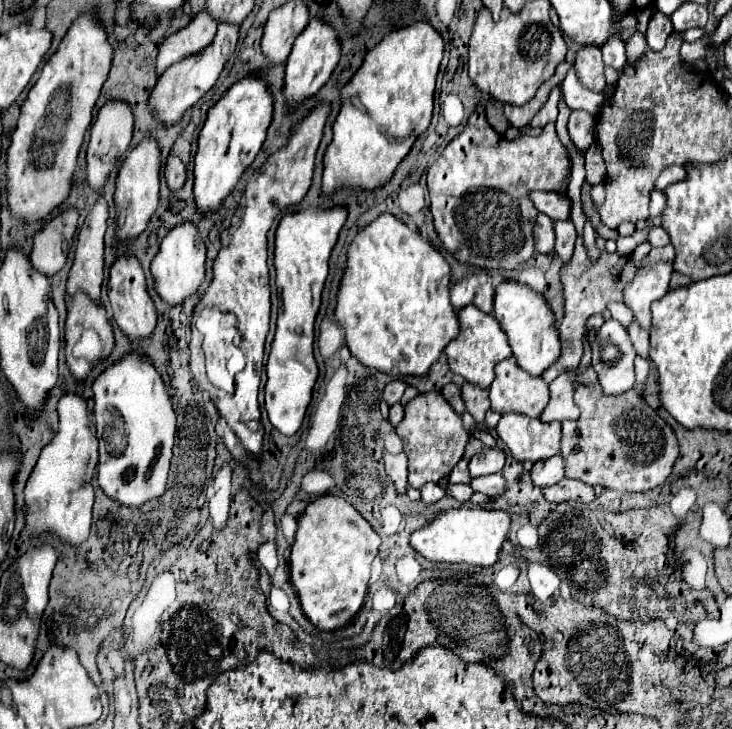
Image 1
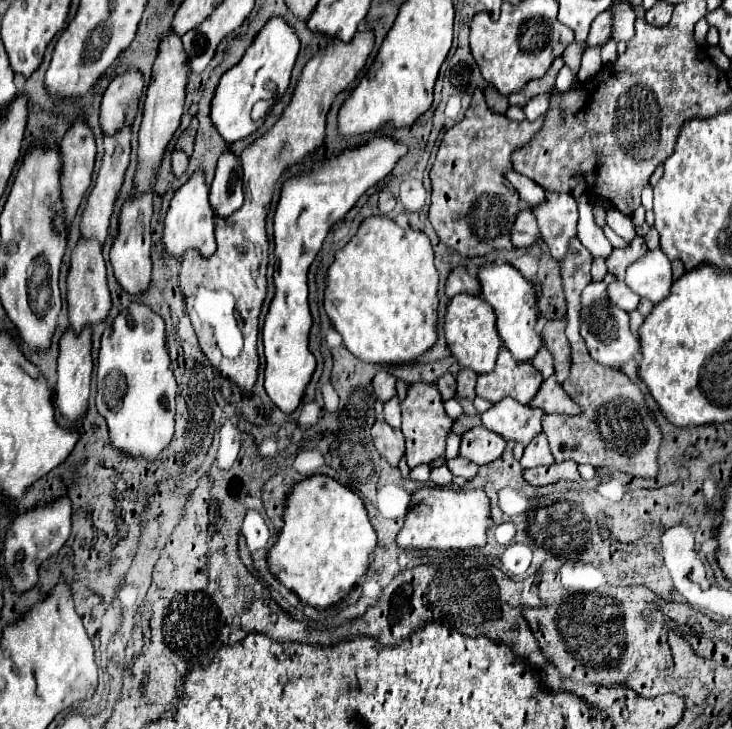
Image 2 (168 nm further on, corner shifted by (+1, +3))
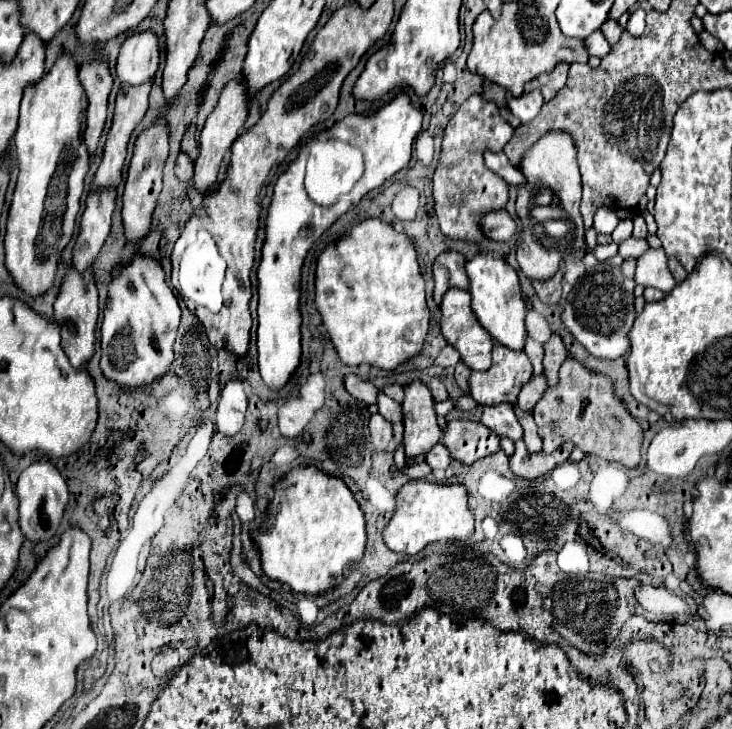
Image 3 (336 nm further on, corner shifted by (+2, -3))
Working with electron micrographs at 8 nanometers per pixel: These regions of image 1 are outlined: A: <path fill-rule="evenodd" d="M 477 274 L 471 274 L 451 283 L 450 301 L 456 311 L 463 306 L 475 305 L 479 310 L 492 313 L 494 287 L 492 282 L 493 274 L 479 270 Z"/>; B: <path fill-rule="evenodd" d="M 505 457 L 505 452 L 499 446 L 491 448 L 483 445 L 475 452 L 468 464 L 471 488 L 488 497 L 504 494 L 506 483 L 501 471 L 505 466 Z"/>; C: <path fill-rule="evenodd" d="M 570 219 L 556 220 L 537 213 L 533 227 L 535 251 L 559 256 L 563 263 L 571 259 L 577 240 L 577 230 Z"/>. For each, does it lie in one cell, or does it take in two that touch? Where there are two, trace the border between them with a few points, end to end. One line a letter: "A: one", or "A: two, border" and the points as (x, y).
A: one
B: two, border (500, 472), (496, 471), (487, 475), (472, 477)
C: two, border (554, 221), (555, 241), (552, 247), (553, 253)

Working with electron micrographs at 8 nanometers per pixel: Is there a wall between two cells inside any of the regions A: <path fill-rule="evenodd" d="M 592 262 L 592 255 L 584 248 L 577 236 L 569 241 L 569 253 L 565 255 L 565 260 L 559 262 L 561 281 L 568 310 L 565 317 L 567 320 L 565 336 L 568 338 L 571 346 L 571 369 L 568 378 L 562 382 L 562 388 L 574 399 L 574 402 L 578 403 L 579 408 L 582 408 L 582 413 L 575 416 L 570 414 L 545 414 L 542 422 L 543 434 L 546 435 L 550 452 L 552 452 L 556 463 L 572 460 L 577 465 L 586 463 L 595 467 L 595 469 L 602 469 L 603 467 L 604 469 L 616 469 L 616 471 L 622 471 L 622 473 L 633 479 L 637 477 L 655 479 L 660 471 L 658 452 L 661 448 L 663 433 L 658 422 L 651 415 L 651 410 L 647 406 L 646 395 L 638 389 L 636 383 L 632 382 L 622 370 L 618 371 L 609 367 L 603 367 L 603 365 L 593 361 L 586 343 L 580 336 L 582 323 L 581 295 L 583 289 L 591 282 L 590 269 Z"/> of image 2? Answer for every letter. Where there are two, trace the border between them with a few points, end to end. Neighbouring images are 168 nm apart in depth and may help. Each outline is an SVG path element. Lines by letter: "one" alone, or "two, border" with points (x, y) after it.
A: one

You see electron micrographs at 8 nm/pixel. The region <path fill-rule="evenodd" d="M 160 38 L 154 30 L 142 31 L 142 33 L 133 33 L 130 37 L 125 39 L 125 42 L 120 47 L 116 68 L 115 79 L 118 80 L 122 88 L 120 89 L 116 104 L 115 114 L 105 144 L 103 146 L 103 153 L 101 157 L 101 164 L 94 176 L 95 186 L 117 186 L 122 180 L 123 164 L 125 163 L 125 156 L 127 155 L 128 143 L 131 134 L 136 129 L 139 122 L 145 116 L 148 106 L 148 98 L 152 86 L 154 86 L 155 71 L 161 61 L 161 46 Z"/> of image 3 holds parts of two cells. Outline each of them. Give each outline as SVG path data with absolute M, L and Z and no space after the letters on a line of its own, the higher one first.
M154 30L133 33L120 47L115 79L121 86L136 86L155 76L161 61L160 38Z
M148 78L144 83L136 84L136 86L122 86L117 95L115 104L115 114L105 144L103 146L103 153L101 157L101 164L94 176L95 186L117 186L122 180L123 164L125 163L125 156L127 155L128 143L131 134L136 129L139 122L145 116L148 106L148 98L152 86L154 86L154 78Z

